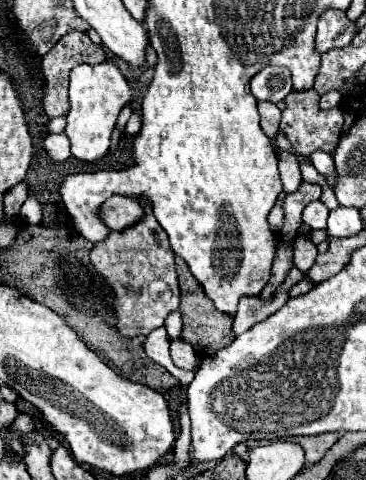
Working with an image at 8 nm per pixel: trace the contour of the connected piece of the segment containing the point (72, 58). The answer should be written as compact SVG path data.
M73 31L73 33L67 33L65 37L61 37L61 41L43 57L41 61L41 67L43 67L43 77L47 81L45 85L45 97L43 97L43 105L45 105L45 113L49 117L59 117L59 115L67 115L69 113L69 95L67 95L67 89L69 89L69 73L75 65L81 65L81 63L89 63L89 65L97 65L97 63L103 63L105 61L105 51L103 47L97 47L91 43L91 39L87 37L87 33L79 33L79 31Z

